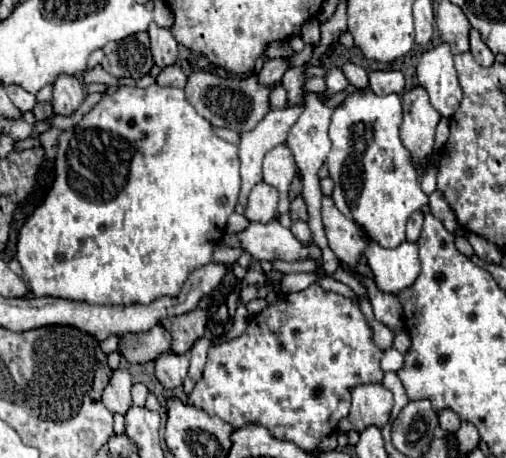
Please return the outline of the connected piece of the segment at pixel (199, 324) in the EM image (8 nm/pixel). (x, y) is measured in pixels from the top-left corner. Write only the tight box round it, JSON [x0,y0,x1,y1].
[162,297,208,355]

